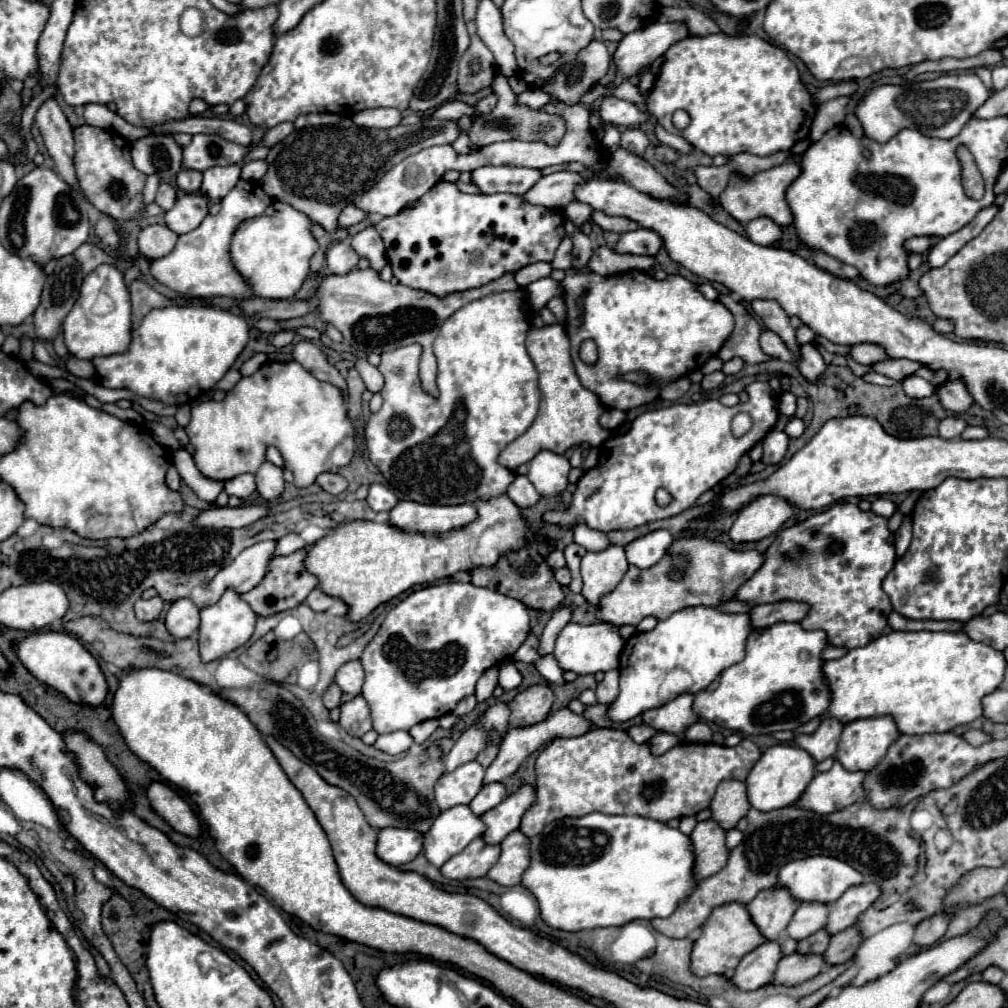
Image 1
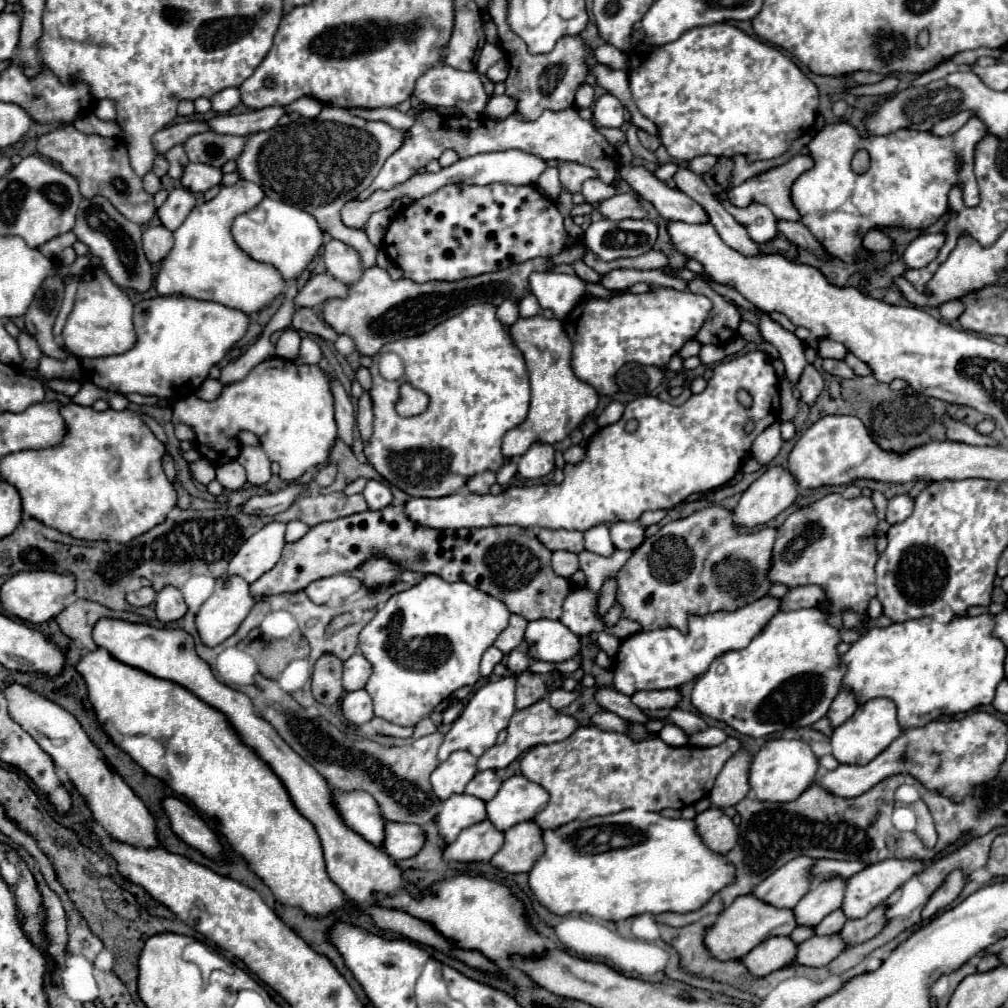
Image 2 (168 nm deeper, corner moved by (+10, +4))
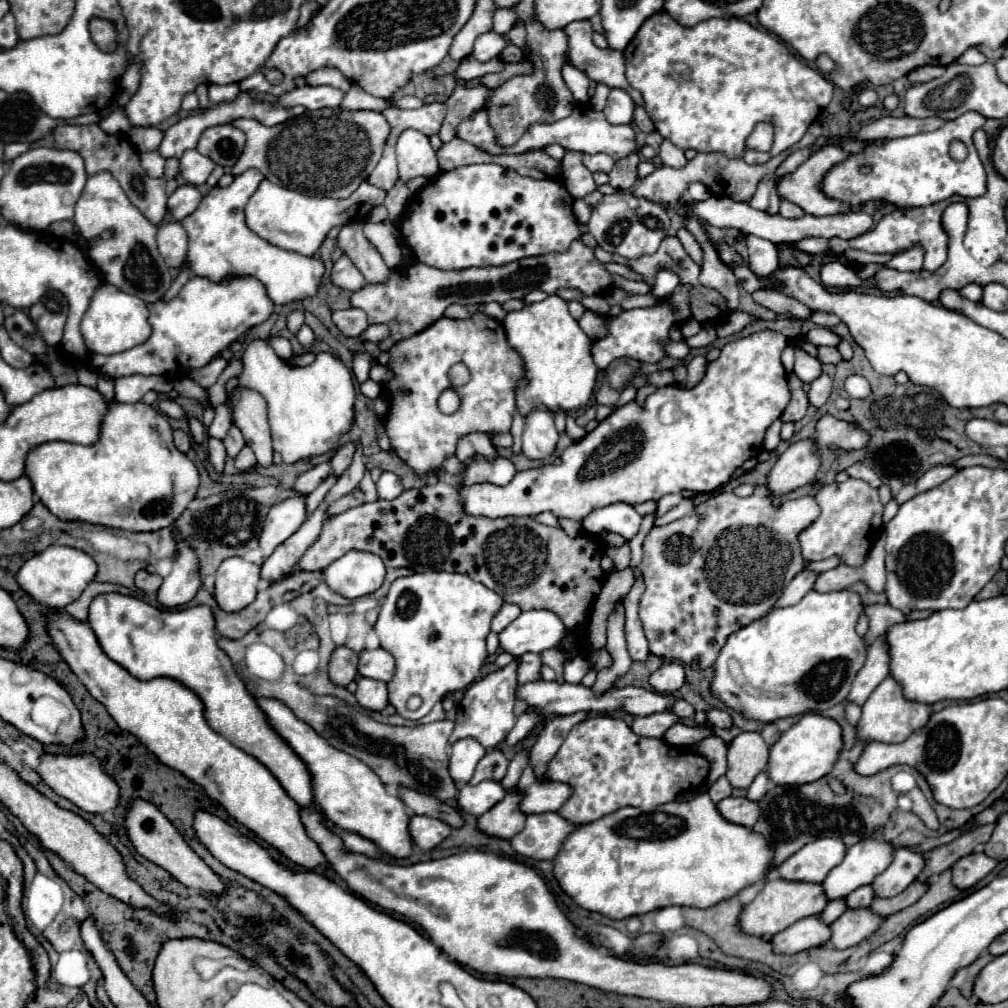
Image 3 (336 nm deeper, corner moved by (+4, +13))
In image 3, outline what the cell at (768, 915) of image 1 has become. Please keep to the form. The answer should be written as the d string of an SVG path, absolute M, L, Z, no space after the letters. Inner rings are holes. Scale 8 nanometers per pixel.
M823 837L801 847L777 867L777 873L787 881L821 883L827 873L843 861L845 851L845 843L837 841L837 837Z

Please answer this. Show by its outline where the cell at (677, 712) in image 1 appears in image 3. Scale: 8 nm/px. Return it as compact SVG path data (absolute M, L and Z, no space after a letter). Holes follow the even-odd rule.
M665 663L649 677L651 689L659 693L675 693L683 683L685 683L685 671L683 665L679 663Z

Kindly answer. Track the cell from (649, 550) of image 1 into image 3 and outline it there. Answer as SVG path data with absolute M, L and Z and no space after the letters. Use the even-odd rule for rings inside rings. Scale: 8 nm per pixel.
M613 503L601 509L593 509L593 513L589 513L589 517L583 519L583 527L589 533L599 533L607 529L607 531L617 531L625 539L633 539L639 533L641 515L631 505Z

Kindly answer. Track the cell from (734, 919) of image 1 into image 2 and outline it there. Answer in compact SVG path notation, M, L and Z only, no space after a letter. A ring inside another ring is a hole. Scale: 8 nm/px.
M739 896L735 902L717 916L717 922L705 934L705 946L713 958L719 960L741 960L749 950L773 936L789 936L795 928L795 918L791 910L769 906L755 896Z

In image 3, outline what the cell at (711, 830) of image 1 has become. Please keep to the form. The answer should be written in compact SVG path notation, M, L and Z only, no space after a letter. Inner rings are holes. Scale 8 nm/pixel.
M727 797L717 803L717 809L727 821L739 823L745 827L753 827L757 823L757 817L761 815L759 803L747 797Z

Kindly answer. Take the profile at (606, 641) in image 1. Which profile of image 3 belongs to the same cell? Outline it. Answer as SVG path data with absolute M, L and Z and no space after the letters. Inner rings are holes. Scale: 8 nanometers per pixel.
M525 611L499 633L499 645L507 653L521 657L523 653L529 653L529 651L541 653L545 649L557 647L563 637L565 637L565 627L557 615L553 615L551 611Z

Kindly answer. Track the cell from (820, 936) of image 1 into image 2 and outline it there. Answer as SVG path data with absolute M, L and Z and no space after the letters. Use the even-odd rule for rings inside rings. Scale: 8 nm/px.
M835 910L835 912L831 912L827 918L823 918L813 930L815 930L815 934L817 936L827 936L827 934L837 934L841 928L843 928L843 924L845 924L845 916L843 916L843 912L841 910Z

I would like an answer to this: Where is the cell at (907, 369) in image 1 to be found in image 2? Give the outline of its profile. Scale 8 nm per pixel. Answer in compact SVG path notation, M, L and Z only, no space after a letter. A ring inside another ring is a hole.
M847 354L845 362L847 362L847 366L849 366L857 376L869 376L869 374L871 374L871 368L869 368L865 362L861 362L859 358L855 358L855 354Z

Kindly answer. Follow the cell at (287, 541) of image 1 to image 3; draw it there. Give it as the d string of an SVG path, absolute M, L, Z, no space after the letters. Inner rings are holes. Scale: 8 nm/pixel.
M329 475L313 493L309 493L309 497L307 497L307 511L309 511L309 513L313 513L313 509L323 501L325 493L327 493L335 483L337 483L337 477L335 477L335 475Z

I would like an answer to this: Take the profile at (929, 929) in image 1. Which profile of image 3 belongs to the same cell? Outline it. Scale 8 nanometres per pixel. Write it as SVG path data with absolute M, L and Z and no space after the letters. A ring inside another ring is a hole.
M971 853L967 857L961 857L957 865L953 865L953 885L959 889L969 889L977 881L981 881L987 873L995 869L997 861L985 853Z

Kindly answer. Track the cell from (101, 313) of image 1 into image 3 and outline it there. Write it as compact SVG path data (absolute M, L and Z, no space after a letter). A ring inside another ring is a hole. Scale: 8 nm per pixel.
M101 283L81 321L81 333L83 333L85 345L91 353L101 353L101 355L113 355L113 353L121 353L131 347L137 347L145 343L151 335L151 325L147 317L149 317L149 309L145 301L141 301L135 295L119 291L111 283Z

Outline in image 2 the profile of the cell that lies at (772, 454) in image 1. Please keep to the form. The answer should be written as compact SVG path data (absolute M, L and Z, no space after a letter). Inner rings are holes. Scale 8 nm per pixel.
M775 422L755 438L753 448L751 448L751 456L759 464L769 464L777 456L781 444L783 444L783 440L781 440L781 432L779 432L779 422Z

